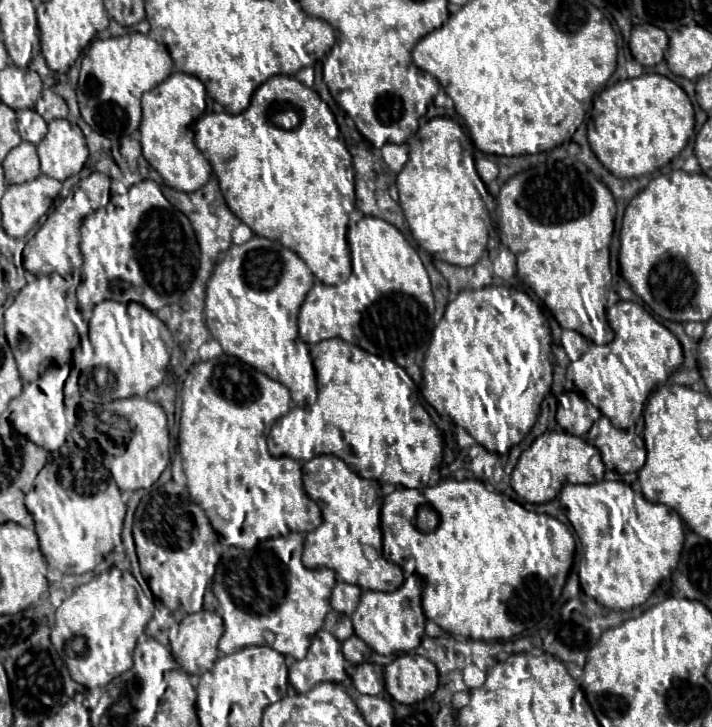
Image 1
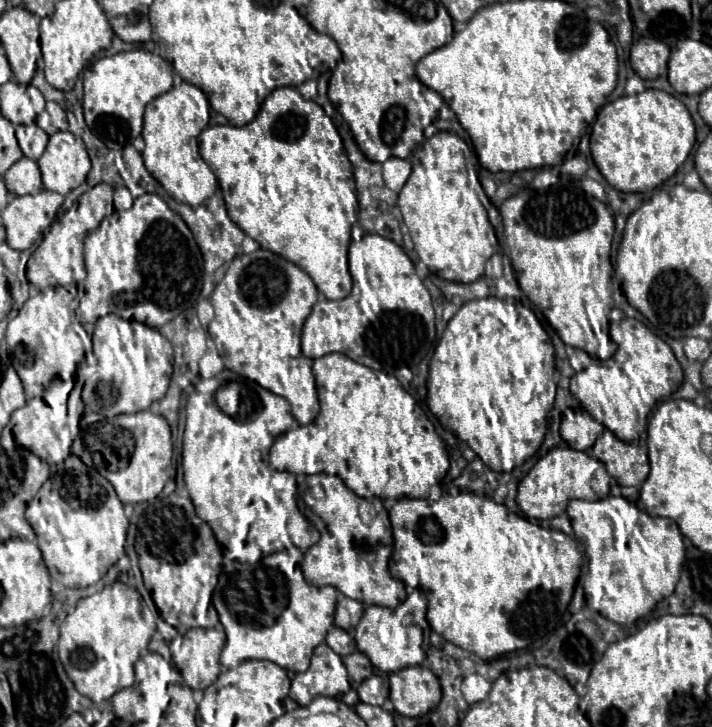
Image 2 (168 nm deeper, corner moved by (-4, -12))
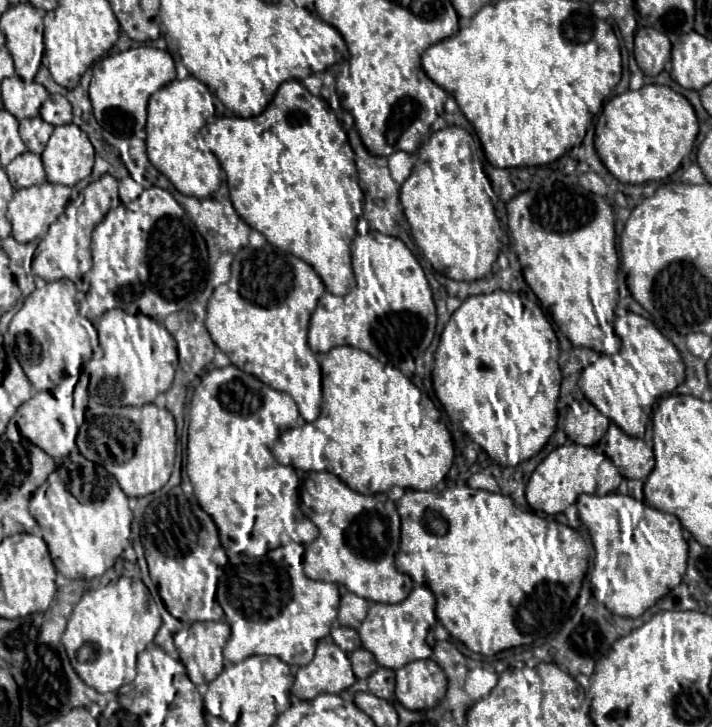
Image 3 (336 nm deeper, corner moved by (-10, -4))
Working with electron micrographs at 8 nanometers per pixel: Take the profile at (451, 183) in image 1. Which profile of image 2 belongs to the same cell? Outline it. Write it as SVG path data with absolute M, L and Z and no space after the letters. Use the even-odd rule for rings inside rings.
M438 132L436 136L428 138L424 144L414 148L410 156L412 174L398 196L398 208L402 212L404 224L408 226L414 250L418 252L420 261L428 266L431 274L462 284L478 280L484 274L484 264L499 250L494 228L488 222L487 209L482 204L489 202L489 199L480 183L473 157L476 157L474 151L462 138L450 132Z

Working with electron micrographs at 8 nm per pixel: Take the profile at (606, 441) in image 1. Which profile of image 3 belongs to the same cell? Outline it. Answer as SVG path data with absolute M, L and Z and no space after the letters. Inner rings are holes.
M610 424L602 442L602 452L614 462L616 468L620 468L624 478L646 480L654 468L652 448L644 440L628 436L616 424Z

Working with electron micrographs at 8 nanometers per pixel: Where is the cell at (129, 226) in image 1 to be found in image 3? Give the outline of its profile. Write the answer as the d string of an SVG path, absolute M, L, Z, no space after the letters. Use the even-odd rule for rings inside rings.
M158 186L144 190L128 206L120 204L104 216L92 232L92 258L94 266L90 270L90 290L86 294L86 302L94 316L102 316L112 308L122 308L128 314L142 312L156 322L162 322L164 316L186 308L204 290L208 278L208 250L204 238L198 234L194 222L172 198L172 194Z

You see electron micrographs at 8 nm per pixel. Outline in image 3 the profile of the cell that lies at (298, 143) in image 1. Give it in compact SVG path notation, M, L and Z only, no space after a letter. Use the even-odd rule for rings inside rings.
M288 80L280 84L276 96L260 116L217 117L214 122L206 124L204 132L208 148L226 172L230 200L242 220L246 220L250 228L262 232L270 244L306 260L318 272L328 292L336 296L348 294L354 288L350 244L356 236L357 220L363 213L364 193L358 184L354 152L347 134L328 102L310 94L302 82Z

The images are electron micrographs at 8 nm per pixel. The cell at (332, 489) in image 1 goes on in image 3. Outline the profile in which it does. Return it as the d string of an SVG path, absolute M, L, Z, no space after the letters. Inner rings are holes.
M295 470L302 482L302 486L300 483L299 487L301 502L316 512L308 516L320 530L320 536L306 548L306 554L304 554L306 576L314 580L342 584L350 592L372 602L390 602L390 604L402 602L410 594L414 582L408 574L400 574L394 566L394 554L398 552L398 544L400 544L400 516L396 514L396 506L394 506L394 520L390 520L390 512L386 508L366 508L366 496L352 490L338 476L330 472Z

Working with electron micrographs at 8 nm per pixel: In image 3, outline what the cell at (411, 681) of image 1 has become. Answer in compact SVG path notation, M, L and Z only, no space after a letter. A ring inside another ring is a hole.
M416 660L396 670L396 698L408 710L428 710L446 694L446 674L432 660Z

